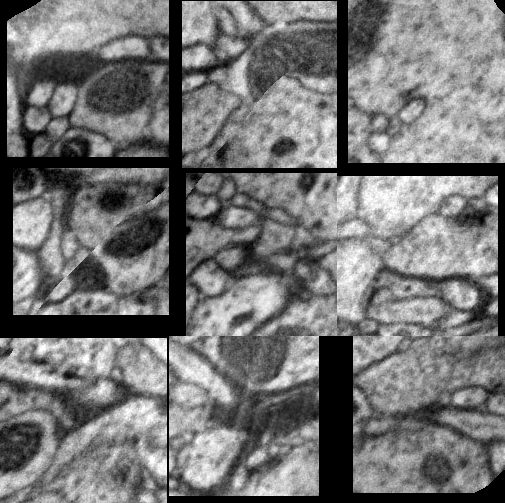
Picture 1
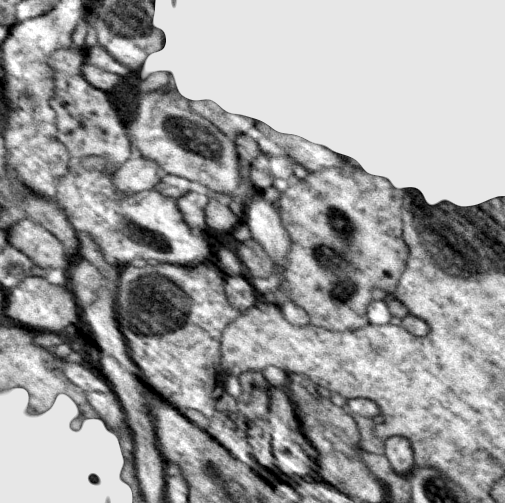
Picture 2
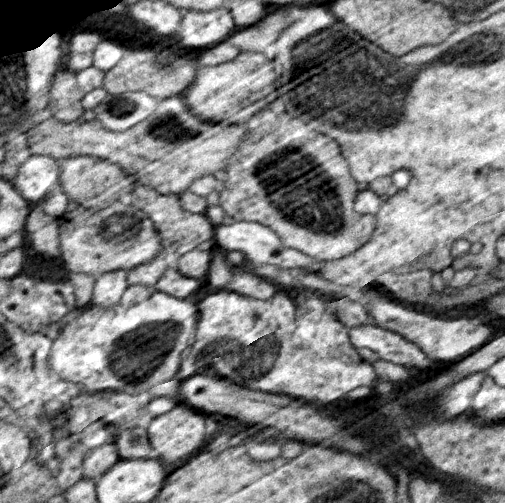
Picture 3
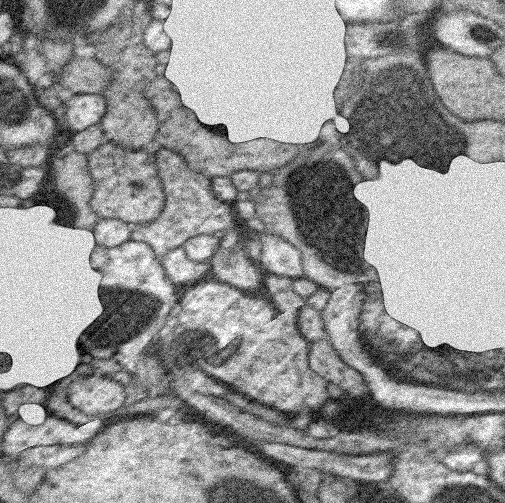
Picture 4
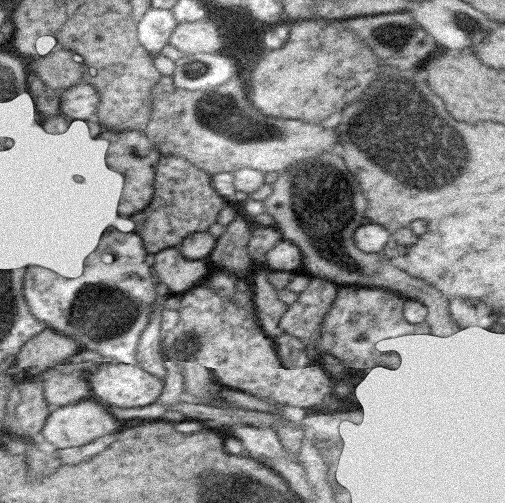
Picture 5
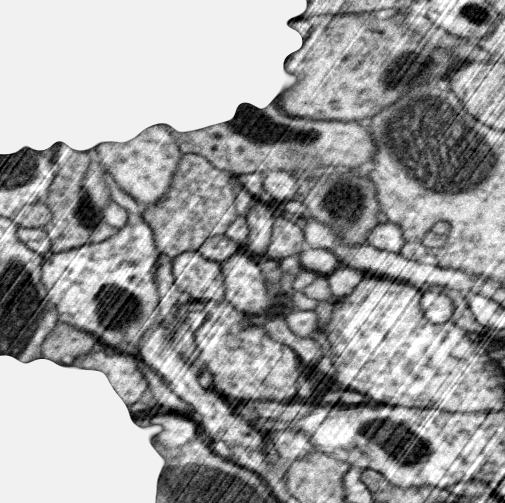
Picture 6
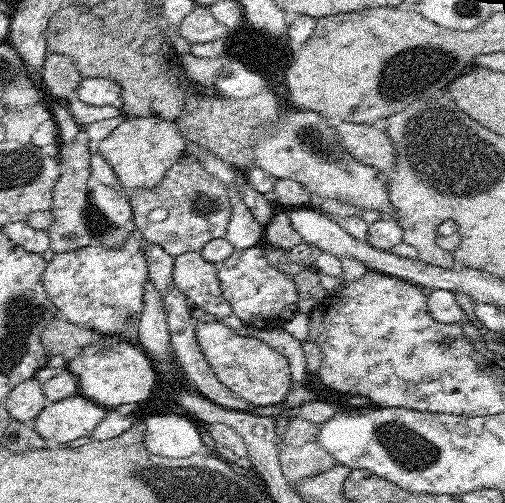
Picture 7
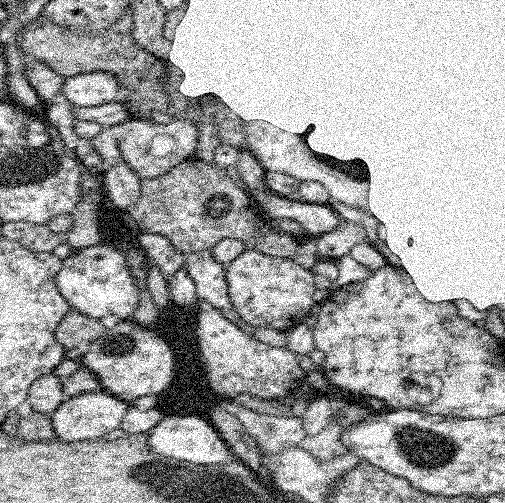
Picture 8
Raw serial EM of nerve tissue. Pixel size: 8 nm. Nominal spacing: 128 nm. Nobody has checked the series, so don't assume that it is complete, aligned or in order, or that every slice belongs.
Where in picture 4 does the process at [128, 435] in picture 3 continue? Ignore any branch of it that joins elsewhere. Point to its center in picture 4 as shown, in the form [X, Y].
[59, 405]

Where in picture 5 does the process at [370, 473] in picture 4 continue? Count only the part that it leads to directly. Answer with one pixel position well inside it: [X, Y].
[262, 443]

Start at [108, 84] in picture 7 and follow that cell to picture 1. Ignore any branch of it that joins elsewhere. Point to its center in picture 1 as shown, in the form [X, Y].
[28, 225]

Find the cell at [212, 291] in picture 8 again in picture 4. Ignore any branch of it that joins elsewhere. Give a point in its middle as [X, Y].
[185, 273]

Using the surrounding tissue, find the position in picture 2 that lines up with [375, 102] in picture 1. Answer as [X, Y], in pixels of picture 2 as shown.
[412, 289]

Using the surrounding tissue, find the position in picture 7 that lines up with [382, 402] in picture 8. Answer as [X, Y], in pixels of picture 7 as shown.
[370, 405]

